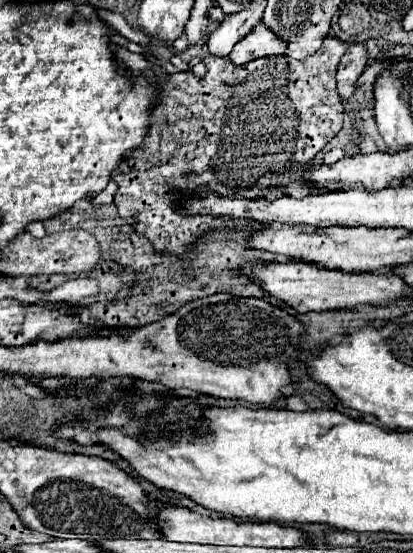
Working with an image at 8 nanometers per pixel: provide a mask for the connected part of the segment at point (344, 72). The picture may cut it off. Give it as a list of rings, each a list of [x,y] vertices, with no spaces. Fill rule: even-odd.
[[[352,43],[346,49],[346,53],[342,55],[336,79],[338,79],[338,93],[344,101],[354,93],[356,81],[358,81],[358,77],[362,75],[364,67],[366,67],[366,57],[368,55],[366,55],[364,43]]]

